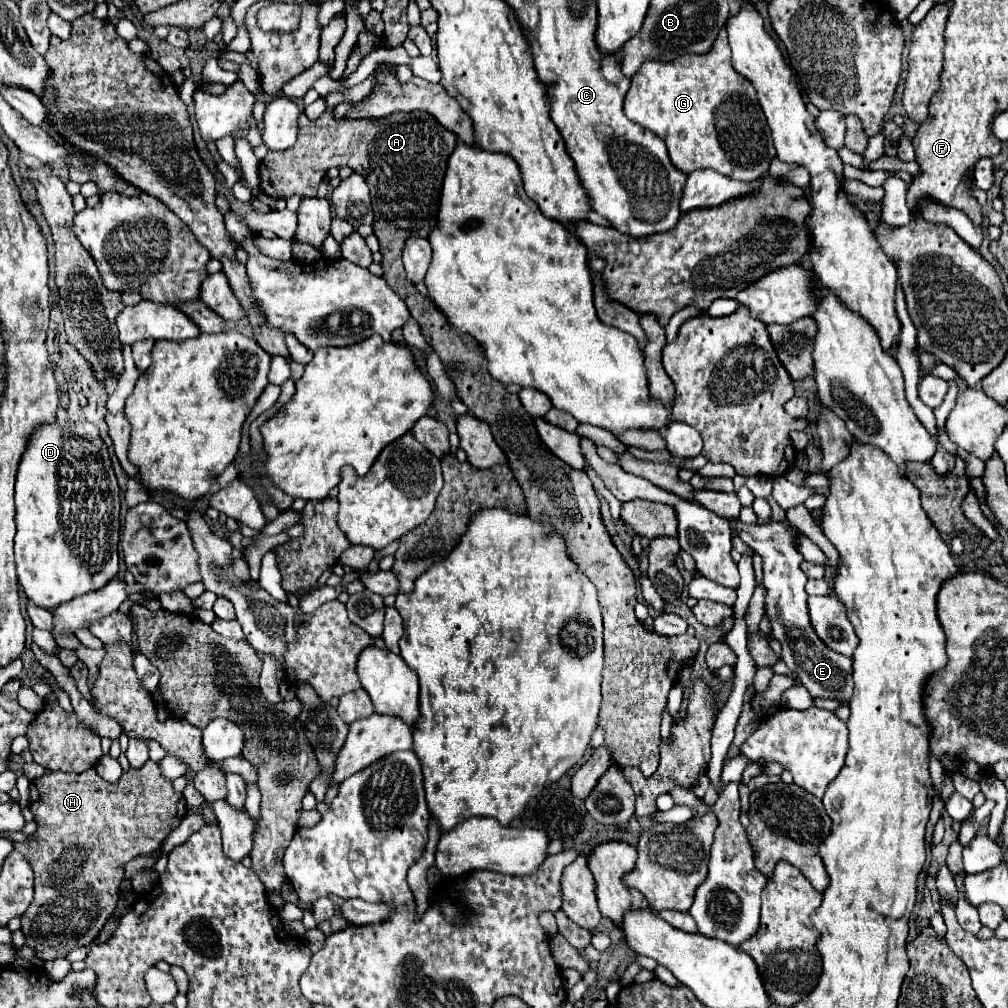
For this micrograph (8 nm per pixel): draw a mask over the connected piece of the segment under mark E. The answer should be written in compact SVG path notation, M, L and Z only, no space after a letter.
M732 519L732 529L736 535L754 549L764 559L764 587L766 587L766 615L772 619L772 637L782 643L782 659L790 673L800 679L800 683L810 691L812 697L838 699L848 703L852 697L852 657L832 651L816 635L810 615L808 615L808 593L806 575L800 569L804 561L798 551L800 531L790 521L772 521L768 525L746 525L740 519Z

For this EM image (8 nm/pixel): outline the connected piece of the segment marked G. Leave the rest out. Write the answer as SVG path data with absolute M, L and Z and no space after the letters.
M724 29L720 31L720 37L714 41L712 49L704 55L684 55L672 63L644 61L644 65L632 77L632 87L624 99L624 113L634 123L650 129L660 139L664 139L674 167L686 175L696 169L708 167L736 181L752 183L768 171L770 161L776 157L770 129L758 105L756 91L732 67L730 45L728 45Z

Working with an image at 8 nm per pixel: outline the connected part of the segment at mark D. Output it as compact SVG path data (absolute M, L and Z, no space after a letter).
M90 423L80 425L40 425L16 475L16 527L14 553L18 581L26 597L44 609L54 609L78 595L106 587L118 575L118 535L120 499L118 481L108 457L108 449Z

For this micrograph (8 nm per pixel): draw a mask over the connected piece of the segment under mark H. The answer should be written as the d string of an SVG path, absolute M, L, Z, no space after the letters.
M144 763L140 769L128 769L120 781L104 781L96 769L84 773L48 771L46 775L30 783L30 809L36 815L38 829L28 843L16 843L16 849L24 855L34 871L34 901L26 909L22 919L22 933L26 945L42 961L54 961L66 957L74 947L84 947L96 939L114 913L120 883L124 879L124 865L136 855L158 849L164 837L178 827L186 815L186 801L180 793L174 793L172 781L160 775L158 763Z

